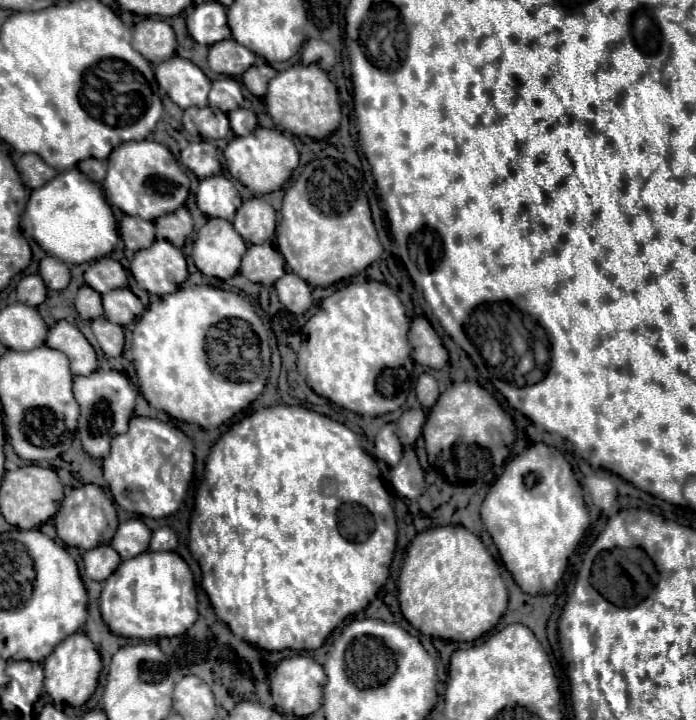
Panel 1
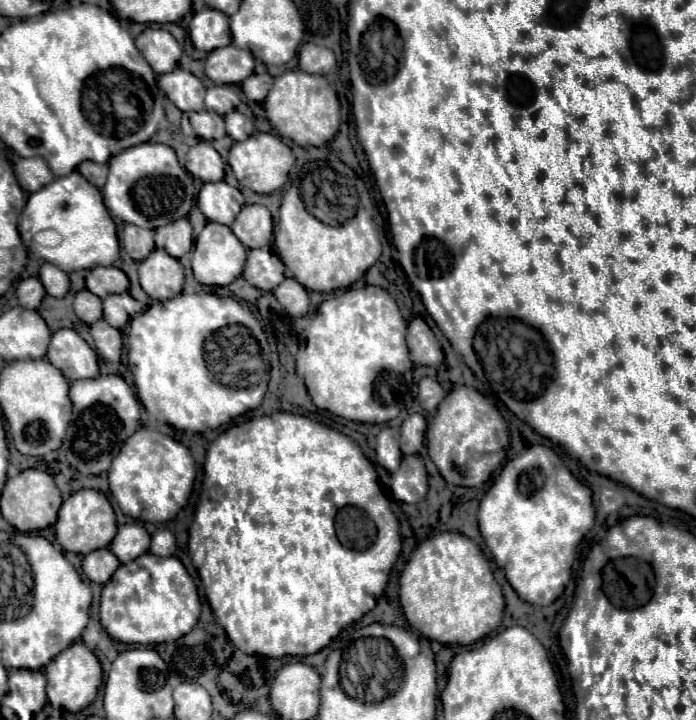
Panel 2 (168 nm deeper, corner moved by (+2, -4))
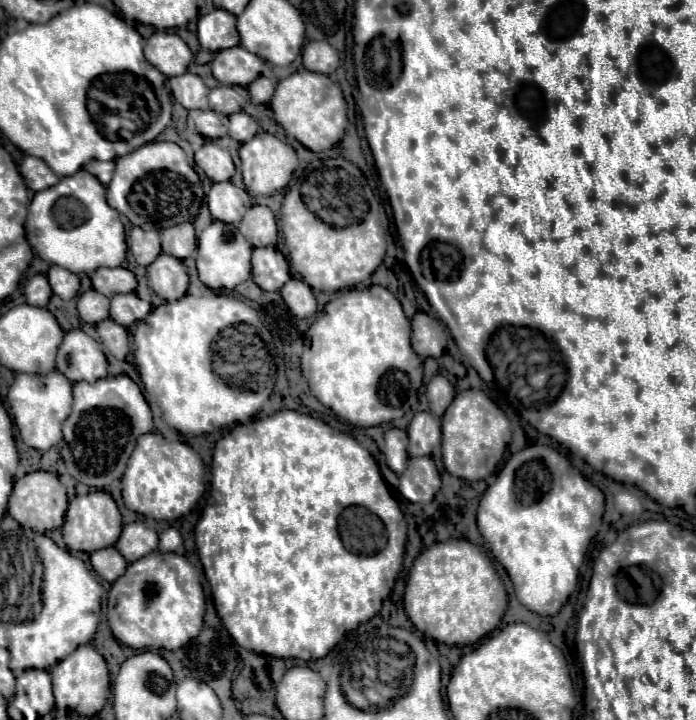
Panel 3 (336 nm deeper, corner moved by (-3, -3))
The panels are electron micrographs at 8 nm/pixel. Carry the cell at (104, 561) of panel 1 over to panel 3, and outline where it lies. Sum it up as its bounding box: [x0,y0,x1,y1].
[90,547,128,583]

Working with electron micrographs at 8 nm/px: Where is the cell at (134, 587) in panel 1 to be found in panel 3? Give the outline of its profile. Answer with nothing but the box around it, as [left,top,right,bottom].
[108,551,204,649]

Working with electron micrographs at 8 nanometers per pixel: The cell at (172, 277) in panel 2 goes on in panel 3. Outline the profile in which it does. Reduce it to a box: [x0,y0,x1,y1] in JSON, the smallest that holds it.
[148,253,188,301]

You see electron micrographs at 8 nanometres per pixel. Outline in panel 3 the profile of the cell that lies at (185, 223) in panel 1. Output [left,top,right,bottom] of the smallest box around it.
[160,223,196,259]

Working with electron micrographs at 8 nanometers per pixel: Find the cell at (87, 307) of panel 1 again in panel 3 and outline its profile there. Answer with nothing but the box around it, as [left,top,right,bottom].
[78,289,110,325]

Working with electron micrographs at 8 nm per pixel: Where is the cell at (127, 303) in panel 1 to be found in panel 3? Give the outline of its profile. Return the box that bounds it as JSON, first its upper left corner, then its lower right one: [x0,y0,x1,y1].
[110,293,150,327]

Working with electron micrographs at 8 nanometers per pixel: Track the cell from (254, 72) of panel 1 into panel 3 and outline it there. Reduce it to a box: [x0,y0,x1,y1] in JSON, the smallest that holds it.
[248,77,276,105]

